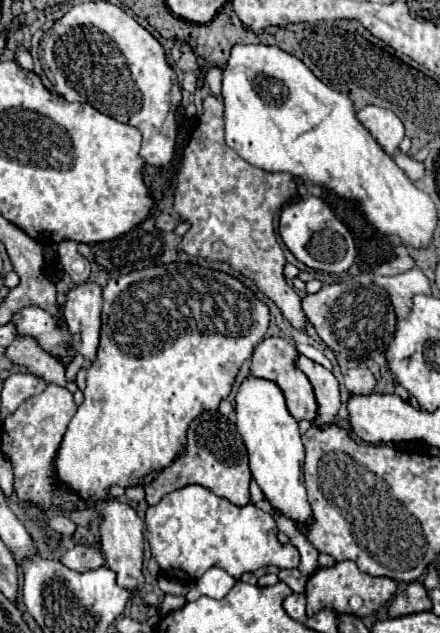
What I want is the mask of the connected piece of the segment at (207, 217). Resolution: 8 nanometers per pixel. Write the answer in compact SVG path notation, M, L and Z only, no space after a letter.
M208 96L204 100L204 114L196 130L196 146L186 146L178 184L174 190L174 212L190 224L182 236L180 250L204 260L228 262L244 278L252 280L262 294L266 294L286 316L286 320L302 330L306 316L300 306L300 296L284 278L284 252L276 242L274 214L296 194L296 180L292 174L264 172L242 160L224 142L222 100Z

